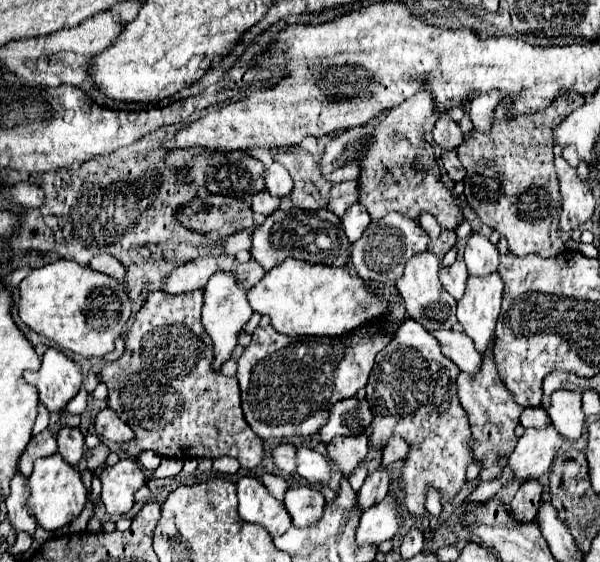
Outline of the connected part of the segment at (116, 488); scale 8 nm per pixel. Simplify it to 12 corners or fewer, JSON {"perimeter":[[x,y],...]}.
{"perimeter":[[134,459],[100,473],[102,503],[126,515],[146,475]]}

